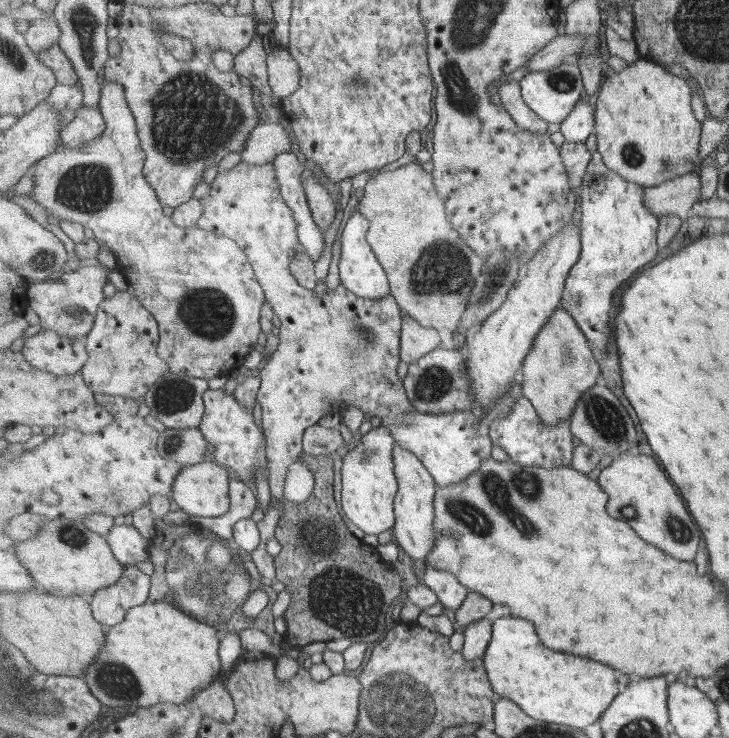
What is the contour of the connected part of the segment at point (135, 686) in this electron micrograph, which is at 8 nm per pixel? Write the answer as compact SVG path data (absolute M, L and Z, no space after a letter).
M169 601L135 606L121 624L106 628L106 632L103 652L99 658L95 657L83 676L91 692L105 706L136 709L159 703L190 702L223 672L219 658L221 638L217 636L217 630L191 618Z

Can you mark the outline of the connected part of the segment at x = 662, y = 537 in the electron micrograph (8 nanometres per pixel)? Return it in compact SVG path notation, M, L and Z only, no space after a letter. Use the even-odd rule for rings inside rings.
M625 451L623 455L614 458L608 467L601 470L597 482L609 496L607 510L613 518L627 521L632 528L637 530L637 534L641 538L659 546L667 554L677 556L681 560L689 560L689 562L695 560L695 556L699 552L701 530L699 530L699 526L695 526L693 516L687 512L685 500L679 496L677 488L671 484L671 480L661 470L661 466L655 462L655 458L635 451ZM671 518L679 518L681 522L687 524L687 528L691 530L689 540L677 542L673 538L673 532L669 528Z

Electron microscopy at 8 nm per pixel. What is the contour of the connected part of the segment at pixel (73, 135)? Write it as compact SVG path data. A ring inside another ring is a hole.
M83 105L75 112L76 117L62 128L62 149L78 150L85 144L89 145L91 140L100 139L105 133L106 120L99 108Z

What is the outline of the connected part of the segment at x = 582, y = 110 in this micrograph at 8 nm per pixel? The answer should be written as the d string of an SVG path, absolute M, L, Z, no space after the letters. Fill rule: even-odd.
M585 96L577 102L568 118L560 126L565 140L572 143L584 143L589 140L596 128L595 98Z

